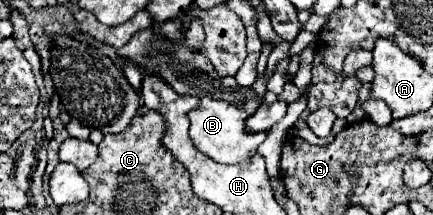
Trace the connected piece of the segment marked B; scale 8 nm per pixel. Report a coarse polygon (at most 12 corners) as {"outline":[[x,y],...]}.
{"outline":[[154,26],[116,54],[182,96],[192,142],[242,164],[266,140],[248,134],[258,100],[200,52]]}

